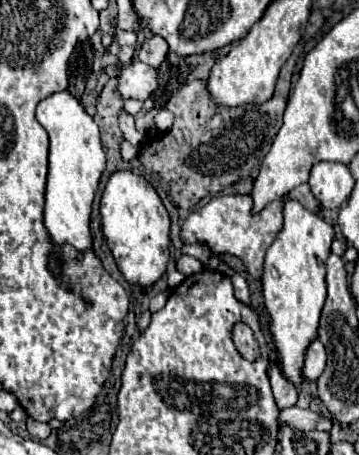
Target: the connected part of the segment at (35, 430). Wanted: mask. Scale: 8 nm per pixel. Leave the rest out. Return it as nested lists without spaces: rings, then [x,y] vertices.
[[[28,417],[26,425],[28,425],[28,433],[30,433],[32,437],[36,437],[36,439],[46,439],[46,437],[50,435],[50,431],[52,431],[48,423],[40,423],[40,421],[32,419],[32,417]]]

